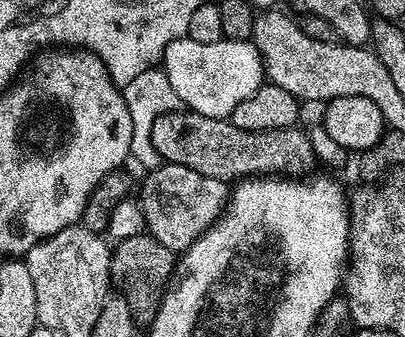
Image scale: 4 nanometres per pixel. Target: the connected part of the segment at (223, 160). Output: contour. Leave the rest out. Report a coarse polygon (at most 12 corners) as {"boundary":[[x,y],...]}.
{"boundary":[[174,108],[154,120],[158,159],[226,184],[305,176],[305,130],[235,128]]}

